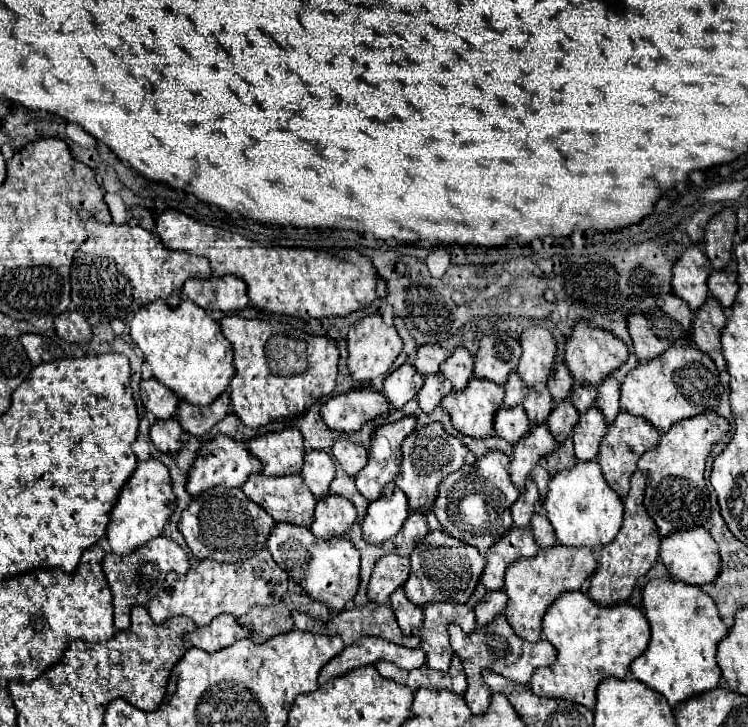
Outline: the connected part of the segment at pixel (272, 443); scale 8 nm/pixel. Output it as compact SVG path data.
M297 427L267 433L247 443L249 451L263 463L265 475L297 475L303 467L303 439Z

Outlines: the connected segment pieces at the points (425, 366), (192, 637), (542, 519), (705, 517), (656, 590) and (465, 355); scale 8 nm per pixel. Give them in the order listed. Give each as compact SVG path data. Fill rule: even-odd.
M423 345L417 349L417 359L415 359L415 369L421 375L437 375L439 365L449 357L445 349L439 345Z
M219 615L209 625L197 627L193 633L187 635L187 639L199 649L203 649L207 653L215 653L219 649L233 645L237 641L239 629L241 629L241 625L237 623L235 617Z
M541 513L533 515L533 519L531 519L531 531L533 531L535 541L537 541L539 547L545 549L545 547L557 545L555 531L553 531L553 527L551 527L551 523L549 523L549 519L545 515L541 515Z
M717 413L697 415L697 419L685 419L685 423L677 423L673 431L661 435L661 443L657 449L647 451L637 469L647 471L647 489L645 489L645 509L651 519L657 523L659 533L669 537L677 531L685 531L691 527L709 529L711 521L711 503L709 491L705 487L705 463L713 449L713 445L729 431L729 421Z
M653 579L643 589L643 609L651 623L651 641L645 653L631 663L631 675L661 693L671 707L693 695L715 689L721 681L715 653L729 629L723 625L713 599L699 587L671 579Z
M459 347L455 353L441 365L441 375L451 381L455 391L463 391L473 377L473 357L467 349Z

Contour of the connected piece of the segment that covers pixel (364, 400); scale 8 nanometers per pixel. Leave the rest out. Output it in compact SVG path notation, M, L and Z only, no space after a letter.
M355 389L337 397L331 397L321 405L321 417L333 431L353 433L365 423L389 413L389 401L385 395L371 389Z

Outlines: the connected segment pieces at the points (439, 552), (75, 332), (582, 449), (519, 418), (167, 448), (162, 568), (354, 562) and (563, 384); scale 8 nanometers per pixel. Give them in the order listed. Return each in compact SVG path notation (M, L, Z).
M437 529L427 533L427 537L421 539L421 543L417 543L411 555L411 575L403 591L407 599L415 605L427 605L435 601L467 603L479 583L479 577L483 575L483 569L485 569L485 557L475 547Z
M65 311L55 319L55 331L63 341L81 343L91 341L91 325L77 311Z
M591 407L585 415L579 417L577 429L573 431L577 459L593 461L599 453L599 445L601 445L605 433L607 433L607 423L605 423L601 411L597 411L597 407Z
M523 407L501 409L495 415L495 433L497 433L497 437L505 439L511 445L515 445L523 435L527 435L529 429L531 429L531 423L529 423Z
M177 419L157 421L151 427L151 441L161 453L169 453L169 455L179 453L183 449L181 439L183 439L183 429L177 423Z
M157 537L151 539L145 547L129 553L129 555L115 555L107 553L103 559L103 571L107 575L107 583L113 593L113 607L115 607L115 627L119 631L127 631L131 625L131 609L135 605L147 605L161 583L165 581L167 573L175 571L179 575L185 575L189 571L189 559L187 553L171 539Z
M275 525L273 535L267 543L269 553L273 555L275 563L289 575L289 579L305 589L305 593L325 603L333 611L343 611L347 603L353 601L357 587L359 587L359 551L353 547L349 539L317 539L305 527L293 525Z
M557 363L553 367L553 375L549 377L549 391L551 391L551 397L555 403L561 403L565 399L571 397L571 391L573 391L573 377L569 373L569 369L563 365L563 363Z

